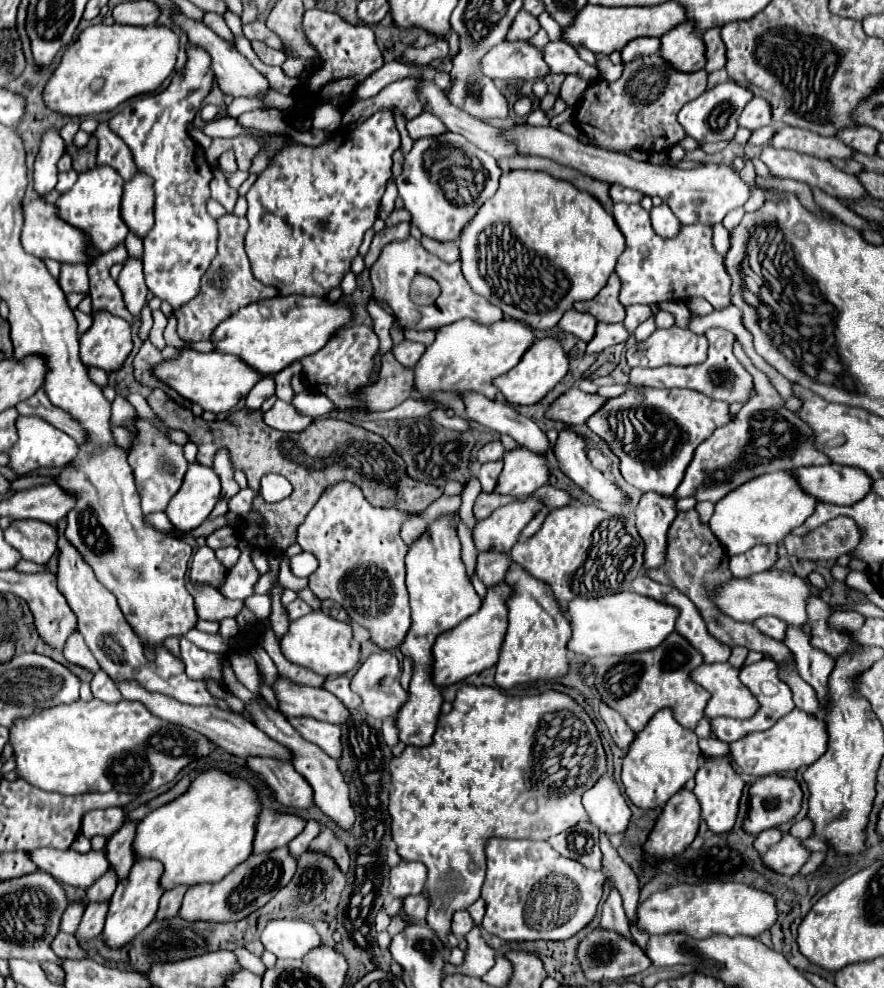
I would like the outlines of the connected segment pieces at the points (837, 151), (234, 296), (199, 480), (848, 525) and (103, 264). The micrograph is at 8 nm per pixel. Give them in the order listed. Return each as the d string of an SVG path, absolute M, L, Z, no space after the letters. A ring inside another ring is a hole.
M781 127L777 137L771 139L771 145L777 149L791 149L797 153L805 153L809 157L817 159L851 159L855 151L841 143L837 137L823 137L823 135L813 135L811 131L801 131L797 127Z
M227 213L217 219L217 227L219 227L217 255L213 257L209 271L205 271L205 279L201 279L201 291L189 303L185 303L185 307L179 307L175 311L175 315L179 319L177 335L183 341L207 341L211 337L213 327L217 327L217 323L221 323L223 319L227 319L241 307L277 295L277 289L259 283L251 275L249 259L247 259L247 253L243 247L243 239L247 233L247 219Z
M191 463L181 489L173 495L165 513L175 529L191 531L211 515L219 497L221 485L215 471L211 467Z
M839 515L817 531L809 531L803 537L789 535L783 543L789 555L795 555L799 559L835 561L841 555L853 551L857 541L861 541L857 523L845 515Z
M119 243L113 251L107 251L105 255L93 259L93 263L89 265L89 279L91 279L91 299L93 299L93 309L107 309L117 317L123 317L125 321L129 321L133 325L133 315L129 315L129 309L125 307L121 289L117 287L117 283L111 279L109 275L109 267L113 263L123 263L127 257L127 249L125 243Z

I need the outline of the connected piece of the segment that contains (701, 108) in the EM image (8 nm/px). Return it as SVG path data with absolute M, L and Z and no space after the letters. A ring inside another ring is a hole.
M725 81L715 85L713 89L705 91L703 95L699 95L695 101L687 103L681 111L679 111L679 123L685 129L685 135L695 139L699 145L709 143L709 141L731 141L735 137L737 131L737 119L743 111L743 107L751 101L753 93L747 91L745 87L739 87L733 81Z

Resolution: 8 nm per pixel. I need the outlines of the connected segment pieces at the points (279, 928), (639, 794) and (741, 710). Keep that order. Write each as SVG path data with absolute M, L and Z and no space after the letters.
M277 919L265 927L261 943L279 959L301 959L313 947L321 945L321 937L311 923Z
M667 707L657 711L645 729L635 735L633 747L629 747L623 759L621 781L625 785L627 797L641 809L663 807L685 785L685 781L695 775L701 755L697 741L699 739L693 729L681 727L681 723L673 719L673 711Z
M703 663L691 673L691 677L711 693L711 699L707 703L709 719L749 719L757 713L757 699L753 699L753 693L739 681L739 669L729 667L729 663Z

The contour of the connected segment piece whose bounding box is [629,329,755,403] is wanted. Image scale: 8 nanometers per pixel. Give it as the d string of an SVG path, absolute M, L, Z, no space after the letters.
M709 329L705 333L709 339L709 355L707 361L689 367L657 367L657 369L631 369L631 385L645 385L645 387L687 387L695 389L711 399L725 401L725 403L747 403L753 389L751 373L737 361L731 351L731 333L725 329Z

